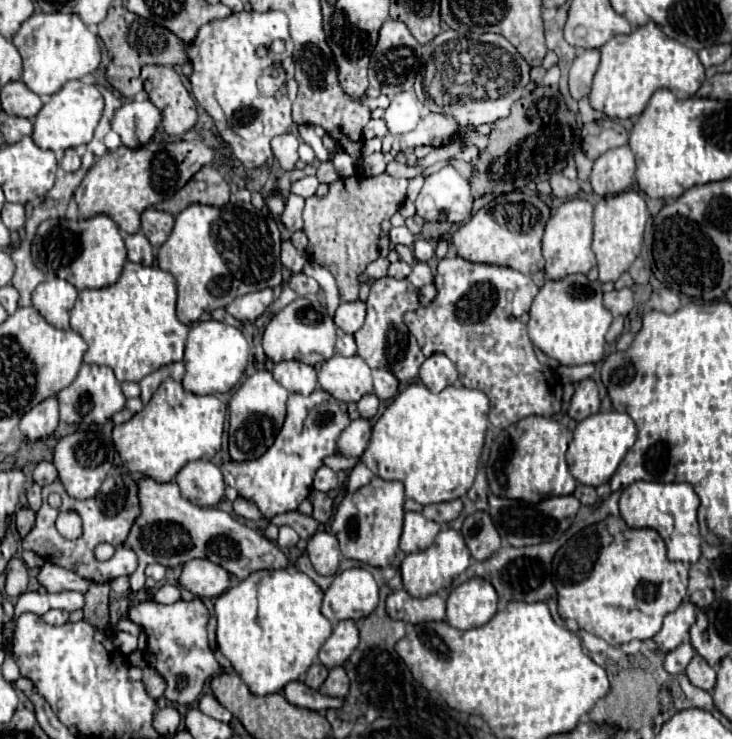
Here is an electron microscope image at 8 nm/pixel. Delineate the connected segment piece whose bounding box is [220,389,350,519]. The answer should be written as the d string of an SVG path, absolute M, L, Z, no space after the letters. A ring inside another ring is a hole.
M322 389L310 395L294 393L288 397L288 415L272 447L254 461L226 461L220 469L224 479L232 479L230 485L236 487L240 497L254 501L266 519L296 511L296 507L308 499L314 475L324 465L324 459L338 455L336 443L348 425L346 403L334 399L330 393Z

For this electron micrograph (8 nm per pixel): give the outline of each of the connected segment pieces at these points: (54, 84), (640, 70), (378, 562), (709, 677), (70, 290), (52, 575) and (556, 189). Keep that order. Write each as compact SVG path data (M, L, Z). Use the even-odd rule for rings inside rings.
M34 13L30 15L14 35L14 45L24 61L22 81L36 95L56 93L64 81L82 79L100 65L98 37L80 21L80 17L66 13Z
M646 23L642 27L638 27L636 31L628 33L628 35L616 35L612 37L606 45L600 47L602 59L598 65L598 71L594 75L594 83L592 83L592 91L590 91L590 105L596 109L599 114L598 119L628 119L634 115L640 115L648 103L648 99L652 97L652 93L656 89L670 89L672 93L676 93L676 97L680 99L688 99L692 97L702 81L704 81L704 65L698 59L698 53L690 47L680 45L678 41L668 39L662 29L656 23Z
M374 477L368 485L354 493L348 493L332 521L332 535L340 541L340 551L348 559L358 559L372 567L388 567L398 551L404 519L404 485L398 481L384 481Z
M694 655L688 669L686 669L688 679L692 681L692 685L704 689L704 691L712 691L716 685L716 669L710 667L700 655Z
M50 279L40 283L32 293L32 305L56 329L70 329L70 309L78 297L74 285L64 279Z
M46 561L44 567L38 573L38 581L50 591L50 593L58 593L58 591L78 591L78 593L86 593L90 587L90 581L76 575L74 571L68 571L56 563Z
M554 173L550 177L550 185L552 185L552 193L560 199L570 199L576 197L580 191L580 185L576 181L570 181L568 177L564 177L562 173Z

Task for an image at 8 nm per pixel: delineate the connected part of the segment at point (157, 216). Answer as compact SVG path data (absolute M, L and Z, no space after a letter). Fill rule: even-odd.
M146 209L142 213L142 233L150 241L154 249L158 249L170 235L174 227L174 217L166 211L156 211L156 209Z

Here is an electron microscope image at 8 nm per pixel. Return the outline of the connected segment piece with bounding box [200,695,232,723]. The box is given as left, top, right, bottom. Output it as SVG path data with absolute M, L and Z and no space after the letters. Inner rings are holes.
M204 695L200 699L200 711L206 713L208 717L224 721L224 723L230 723L230 719L232 719L232 713L228 709L224 709L212 695Z

